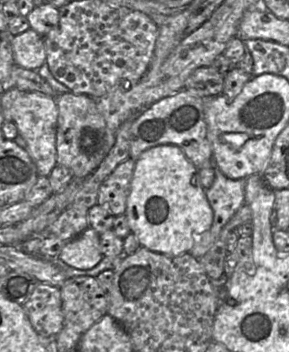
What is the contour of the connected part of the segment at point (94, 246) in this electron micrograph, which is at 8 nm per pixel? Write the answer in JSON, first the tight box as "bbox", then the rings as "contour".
{"bbox":[58,227,103,270],"contour":[[[88,227],[78,237],[66,242],[58,258],[76,269],[87,270],[96,266],[103,258],[100,234]]]}

